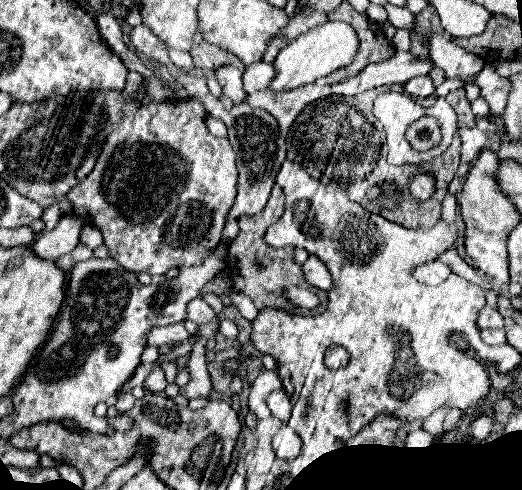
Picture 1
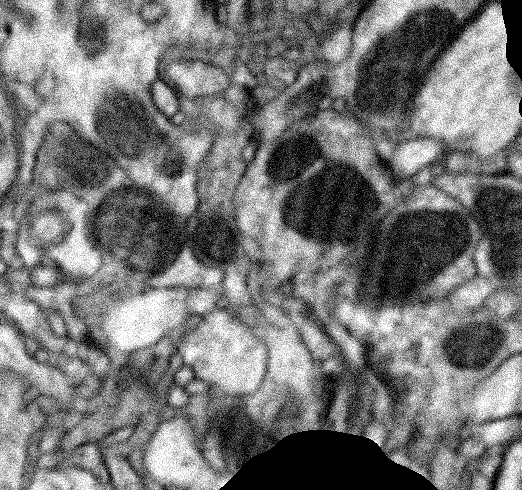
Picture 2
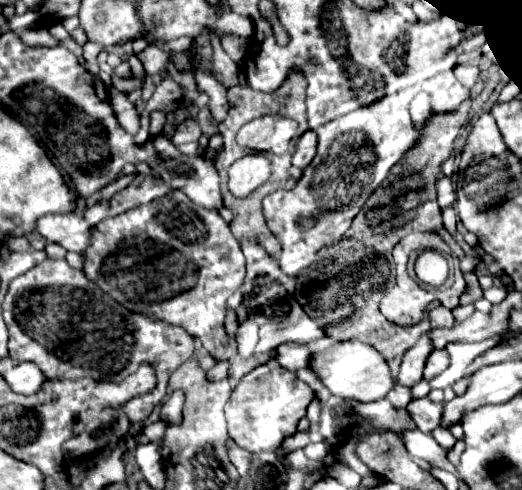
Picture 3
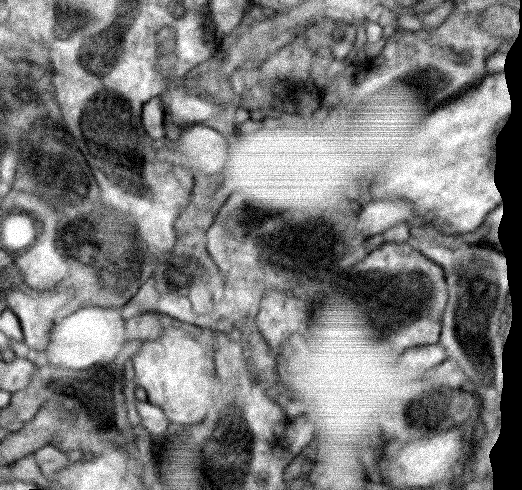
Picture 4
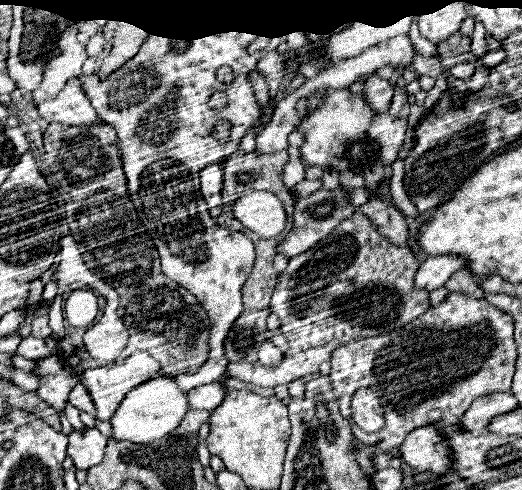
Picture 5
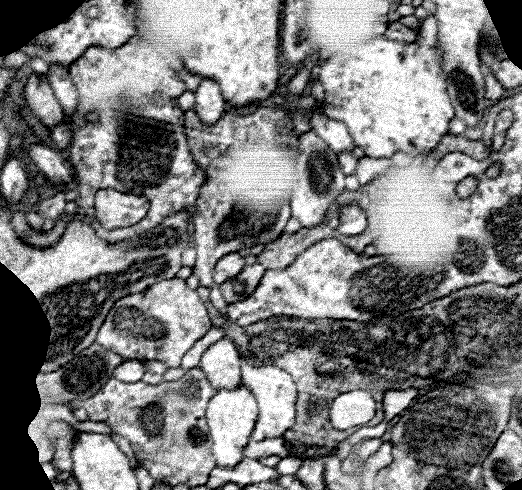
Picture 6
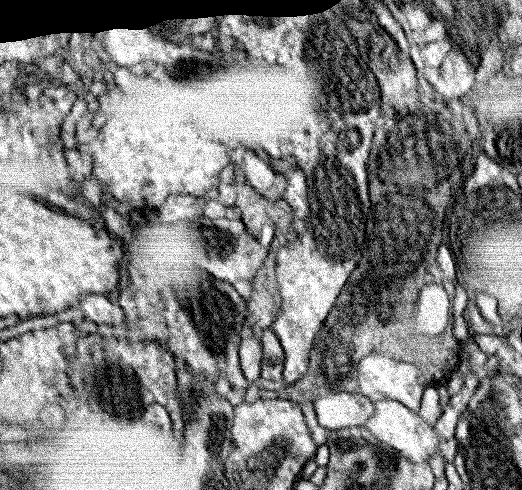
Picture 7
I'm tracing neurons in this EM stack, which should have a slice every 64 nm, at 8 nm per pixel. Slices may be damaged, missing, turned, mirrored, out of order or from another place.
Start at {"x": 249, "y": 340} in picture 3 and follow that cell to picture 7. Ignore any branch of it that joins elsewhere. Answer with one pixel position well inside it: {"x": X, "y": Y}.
{"x": 250, "y": 349}

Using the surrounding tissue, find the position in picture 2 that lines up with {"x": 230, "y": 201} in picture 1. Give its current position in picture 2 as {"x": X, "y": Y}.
{"x": 248, "y": 177}

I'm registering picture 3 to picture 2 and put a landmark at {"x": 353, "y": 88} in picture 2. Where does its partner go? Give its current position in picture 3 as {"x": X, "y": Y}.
{"x": 114, "y": 157}

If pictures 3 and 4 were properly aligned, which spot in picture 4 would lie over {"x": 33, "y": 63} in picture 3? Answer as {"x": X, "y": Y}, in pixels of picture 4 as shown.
{"x": 430, "y": 47}

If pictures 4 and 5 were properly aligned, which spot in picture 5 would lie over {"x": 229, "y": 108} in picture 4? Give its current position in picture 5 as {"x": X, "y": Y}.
{"x": 286, "y": 170}

